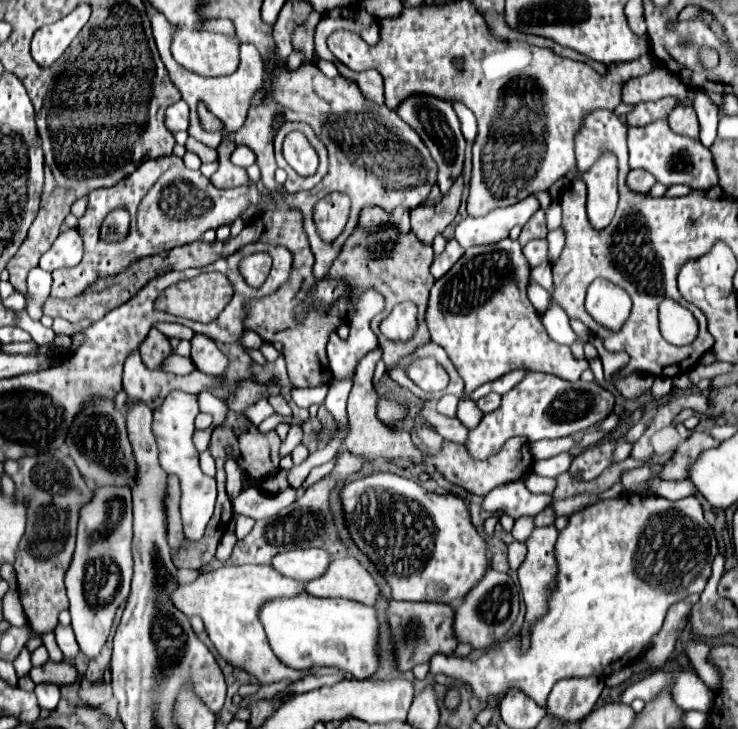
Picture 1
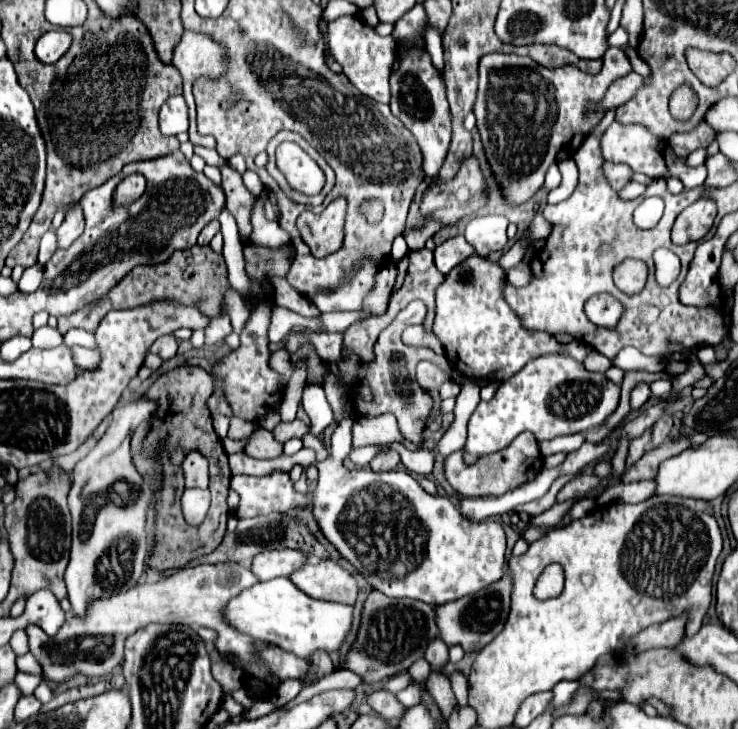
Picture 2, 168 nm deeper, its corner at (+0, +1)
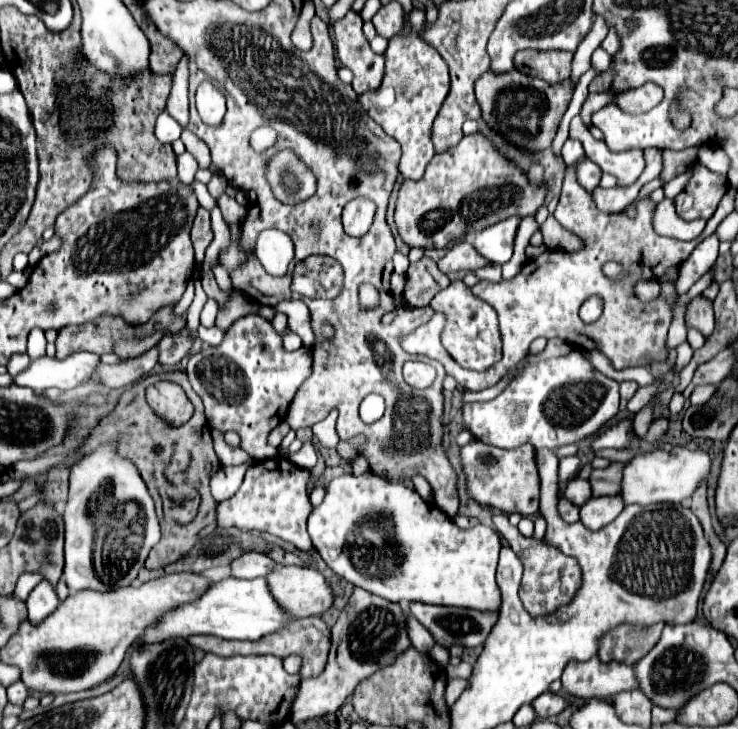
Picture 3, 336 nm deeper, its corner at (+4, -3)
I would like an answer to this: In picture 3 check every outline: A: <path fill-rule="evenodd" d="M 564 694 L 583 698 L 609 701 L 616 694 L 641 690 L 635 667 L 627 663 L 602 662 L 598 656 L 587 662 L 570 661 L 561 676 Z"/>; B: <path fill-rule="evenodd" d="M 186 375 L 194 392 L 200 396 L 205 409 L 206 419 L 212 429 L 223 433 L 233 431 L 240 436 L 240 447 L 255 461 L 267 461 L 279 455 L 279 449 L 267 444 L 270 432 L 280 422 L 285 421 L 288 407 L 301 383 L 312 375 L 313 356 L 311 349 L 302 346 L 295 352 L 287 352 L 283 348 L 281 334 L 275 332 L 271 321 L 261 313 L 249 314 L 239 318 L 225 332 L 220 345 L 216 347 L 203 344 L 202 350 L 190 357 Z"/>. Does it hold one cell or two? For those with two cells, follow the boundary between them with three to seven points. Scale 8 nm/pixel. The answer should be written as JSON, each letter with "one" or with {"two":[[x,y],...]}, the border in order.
{"A":"one","B":"one"}

